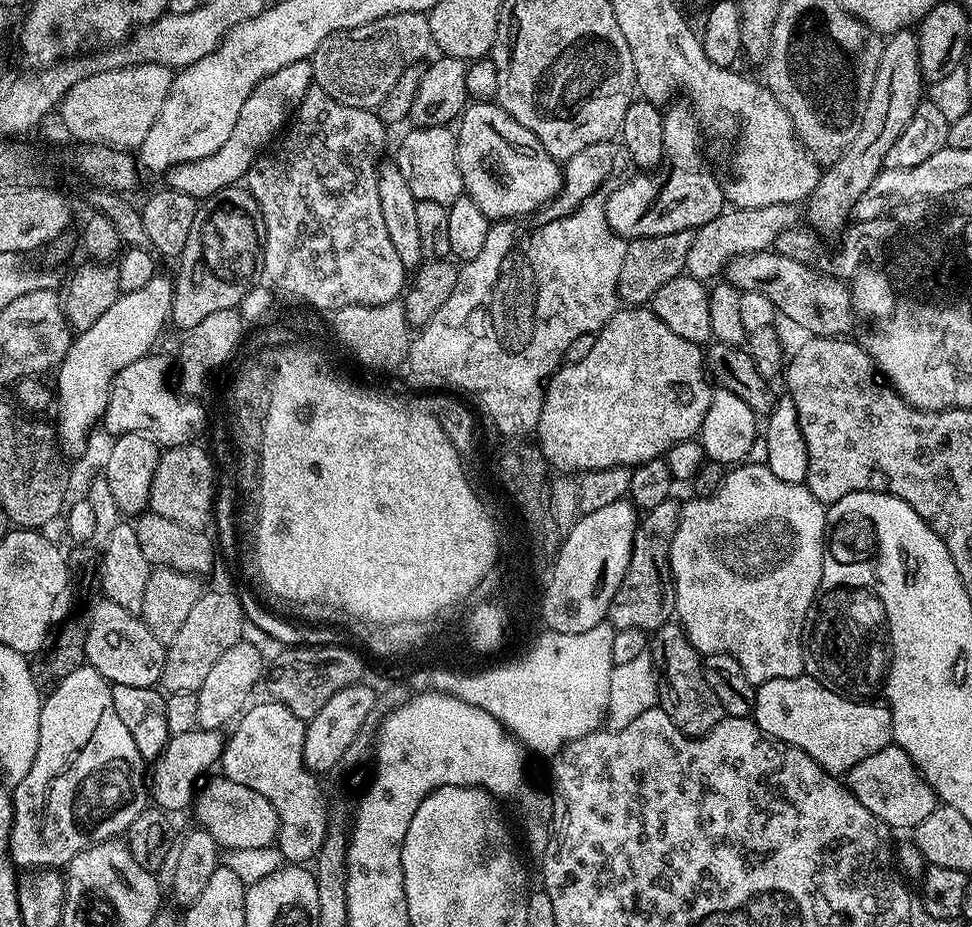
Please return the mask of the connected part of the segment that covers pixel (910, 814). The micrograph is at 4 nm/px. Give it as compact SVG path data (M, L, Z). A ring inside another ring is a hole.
M895 742L878 750L878 754L870 754L870 758L862 758L858 766L847 772L846 783L854 798L858 798L858 802L862 802L870 814L886 822L893 830L915 830L938 806L936 791L916 769L915 762L906 754L906 750L898 747Z

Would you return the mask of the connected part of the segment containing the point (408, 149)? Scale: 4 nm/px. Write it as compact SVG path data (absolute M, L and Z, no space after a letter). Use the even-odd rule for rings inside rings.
M413 127L400 140L400 149L394 156L394 163L403 168L410 190L416 201L438 202L445 206L465 195L462 174L458 170L456 157L456 133L451 127L418 128Z

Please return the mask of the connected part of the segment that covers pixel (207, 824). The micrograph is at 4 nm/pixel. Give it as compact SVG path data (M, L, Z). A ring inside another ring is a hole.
M222 774L215 776L199 789L194 800L199 825L211 834L217 847L226 848L224 850L248 850L271 845L276 838L278 822L277 812L270 802L248 786L232 782Z

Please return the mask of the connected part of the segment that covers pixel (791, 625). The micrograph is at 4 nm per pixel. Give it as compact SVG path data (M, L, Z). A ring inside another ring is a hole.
M764 462L750 464L741 463L731 470L725 471L724 481L718 486L714 494L709 497L696 496L692 500L683 501L680 509L680 517L674 530L674 538L670 542L668 551L668 565L672 571L672 585L676 595L675 619L684 629L686 638L696 651L704 656L713 656L719 652L725 652L732 656L742 666L746 678L754 685L765 684L774 678L794 678L805 675L804 671L804 620L812 603L816 601L816 595L822 582L822 562L824 561L824 513L826 505L818 502L814 494L810 494L807 483L795 484L795 479L785 478L779 472L772 472Z

